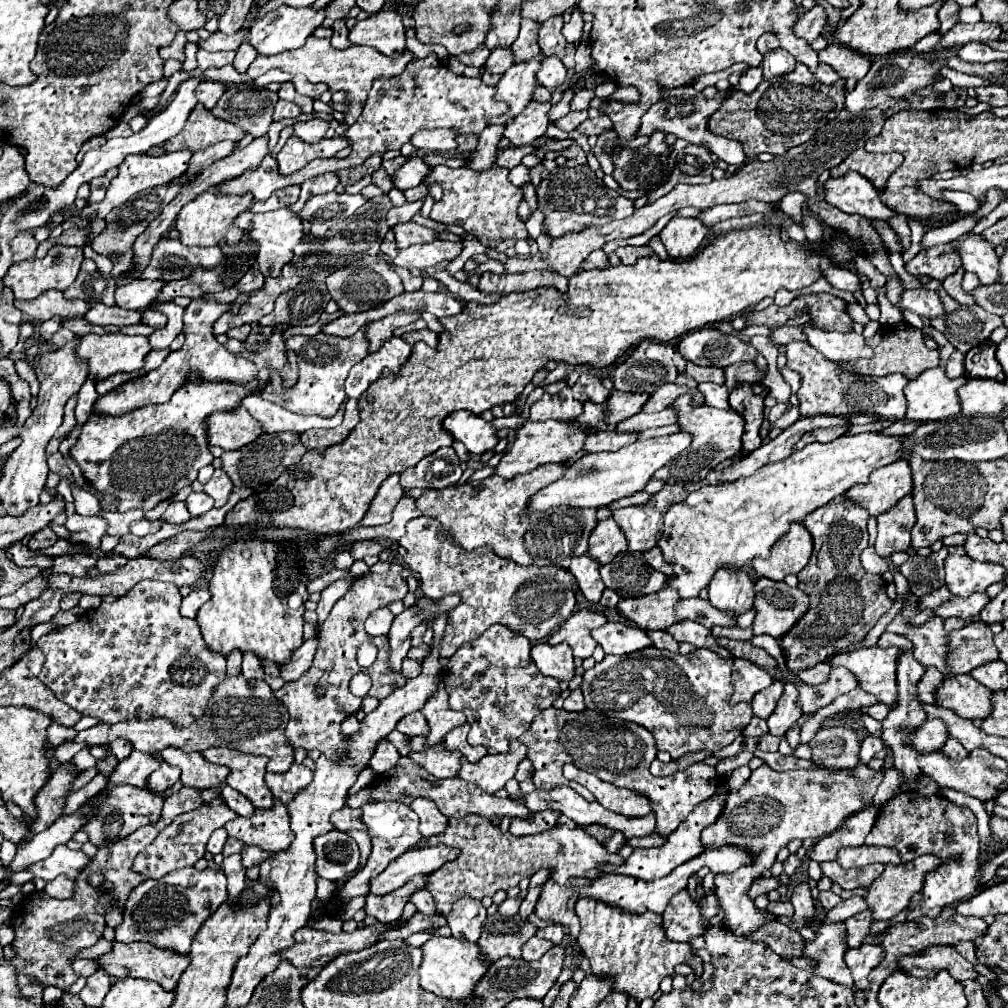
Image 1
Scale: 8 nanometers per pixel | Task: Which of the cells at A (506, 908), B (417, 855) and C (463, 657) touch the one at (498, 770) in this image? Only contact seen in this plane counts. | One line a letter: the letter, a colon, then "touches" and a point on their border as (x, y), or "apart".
A: apart
B: apart
C: touches (509, 746)

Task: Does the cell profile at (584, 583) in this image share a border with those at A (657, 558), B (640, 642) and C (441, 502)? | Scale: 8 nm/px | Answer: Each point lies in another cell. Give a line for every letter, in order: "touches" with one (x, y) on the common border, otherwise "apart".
A: apart
B: apart
C: touches (574, 558)

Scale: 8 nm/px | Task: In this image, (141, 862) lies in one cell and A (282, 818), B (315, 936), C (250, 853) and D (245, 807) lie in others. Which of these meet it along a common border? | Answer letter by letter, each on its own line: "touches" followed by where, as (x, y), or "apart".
A: touches (230, 820)
B: apart
C: apart
D: touches (228, 806)

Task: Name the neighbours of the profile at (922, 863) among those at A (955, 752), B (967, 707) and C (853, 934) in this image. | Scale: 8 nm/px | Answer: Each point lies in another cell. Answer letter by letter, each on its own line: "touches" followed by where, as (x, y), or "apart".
A: apart
B: apart
C: touches (872, 911)

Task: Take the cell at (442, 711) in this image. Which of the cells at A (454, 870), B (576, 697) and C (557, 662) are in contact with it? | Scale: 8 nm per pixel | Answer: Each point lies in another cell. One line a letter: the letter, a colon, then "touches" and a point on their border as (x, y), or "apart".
A: apart
B: apart
C: apart

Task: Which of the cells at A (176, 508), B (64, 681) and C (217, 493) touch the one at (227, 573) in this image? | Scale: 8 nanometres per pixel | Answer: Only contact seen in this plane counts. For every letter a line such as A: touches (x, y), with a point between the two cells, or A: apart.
A: apart
B: touches (206, 642)
C: apart

